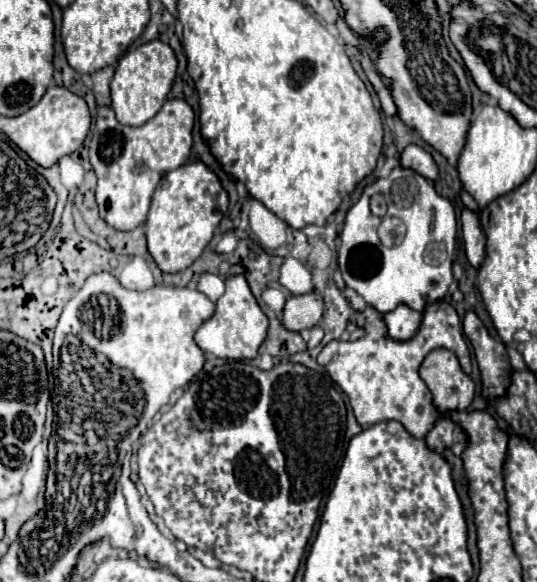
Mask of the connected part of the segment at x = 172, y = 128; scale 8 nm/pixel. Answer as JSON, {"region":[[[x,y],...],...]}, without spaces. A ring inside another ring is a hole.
{"region":[[[168,99],[162,105],[162,109],[142,127],[122,125],[116,121],[114,111],[110,107],[98,107],[98,115],[96,115],[96,123],[92,129],[92,139],[90,139],[90,163],[98,177],[98,187],[96,187],[98,211],[100,211],[100,217],[110,227],[114,227],[118,231],[132,231],[146,221],[146,215],[150,209],[150,199],[152,199],[152,193],[154,193],[158,181],[166,173],[174,171],[176,167],[180,167],[188,161],[188,155],[192,149],[192,127],[194,127],[194,111],[182,99]]]}

